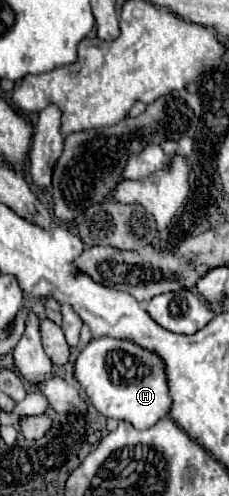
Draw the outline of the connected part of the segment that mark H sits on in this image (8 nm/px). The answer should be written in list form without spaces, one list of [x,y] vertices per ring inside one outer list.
[[[112,337],[92,339],[74,361],[74,377],[88,395],[90,403],[102,415],[128,421],[136,429],[152,427],[168,413],[168,407],[172,405],[164,379],[164,363],[160,363],[160,357],[128,341]]]

